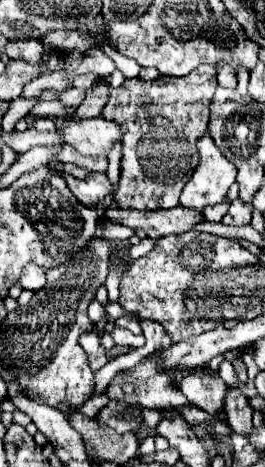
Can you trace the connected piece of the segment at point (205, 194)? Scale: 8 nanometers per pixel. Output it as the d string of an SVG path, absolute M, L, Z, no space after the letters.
M209 134L199 142L199 166L193 172L193 178L185 184L181 192L181 206L203 210L219 202L227 202L227 192L237 178L237 168L229 162L219 148L215 148Z

